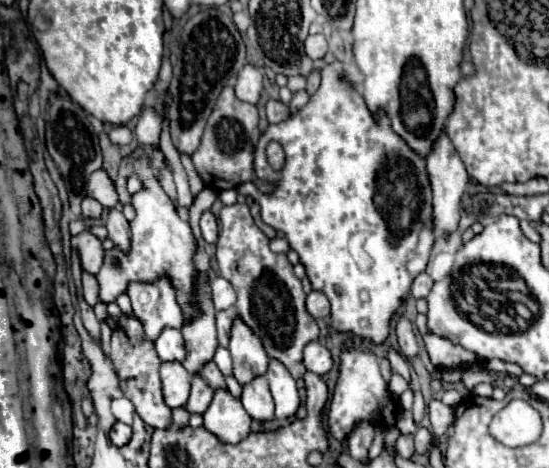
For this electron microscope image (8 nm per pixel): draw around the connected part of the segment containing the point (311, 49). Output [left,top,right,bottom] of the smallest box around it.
[305,35,327,59]

